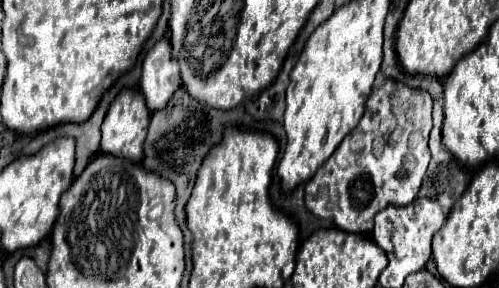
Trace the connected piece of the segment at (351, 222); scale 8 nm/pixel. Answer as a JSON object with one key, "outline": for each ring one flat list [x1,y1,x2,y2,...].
{"outline":[[386,78,386,82,374,88,366,100,364,114,354,132,350,132,334,154,318,168,318,172,308,180,304,188,306,208,318,218,330,218,340,230,368,234,374,226,374,216,386,206,406,206,410,204,422,184,424,172,430,164,428,134,432,130,432,98,428,92,410,88,402,82]]}

